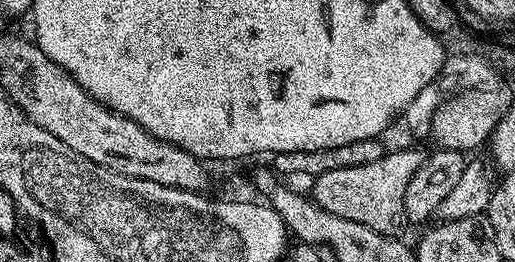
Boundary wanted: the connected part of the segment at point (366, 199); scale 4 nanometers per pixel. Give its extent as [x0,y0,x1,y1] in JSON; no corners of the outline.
[310,149,425,238]

